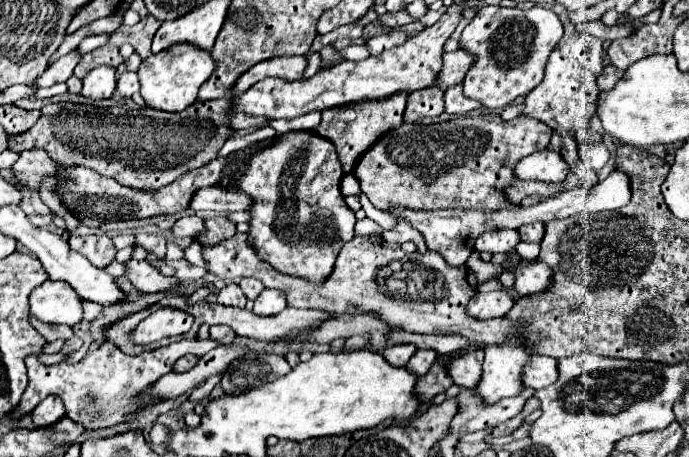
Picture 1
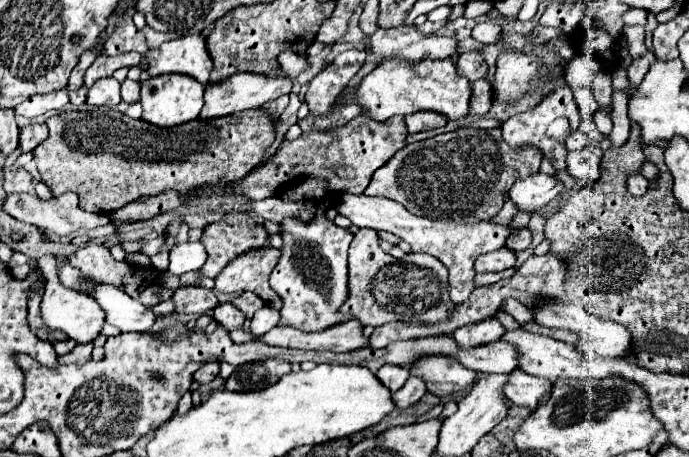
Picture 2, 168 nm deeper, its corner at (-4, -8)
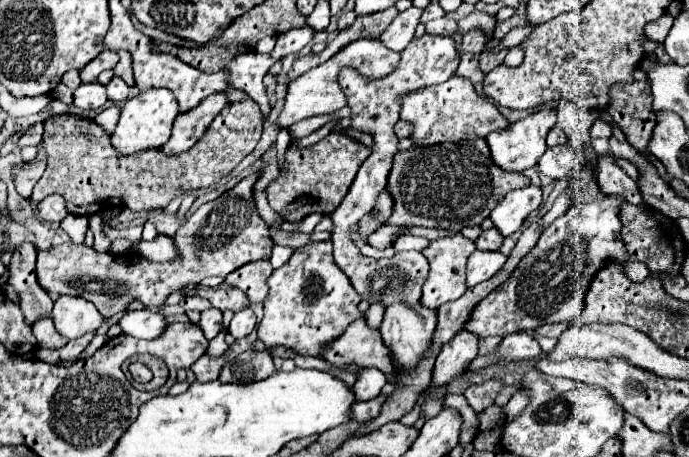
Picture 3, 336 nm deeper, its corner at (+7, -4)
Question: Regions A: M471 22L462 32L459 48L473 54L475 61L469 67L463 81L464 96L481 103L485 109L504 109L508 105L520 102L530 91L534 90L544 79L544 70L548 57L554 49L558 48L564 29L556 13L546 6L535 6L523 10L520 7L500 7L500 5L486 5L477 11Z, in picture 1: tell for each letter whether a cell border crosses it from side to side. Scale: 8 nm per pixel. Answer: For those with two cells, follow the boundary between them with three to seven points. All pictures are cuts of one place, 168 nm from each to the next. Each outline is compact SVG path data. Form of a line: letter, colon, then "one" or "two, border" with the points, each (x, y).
A: one

